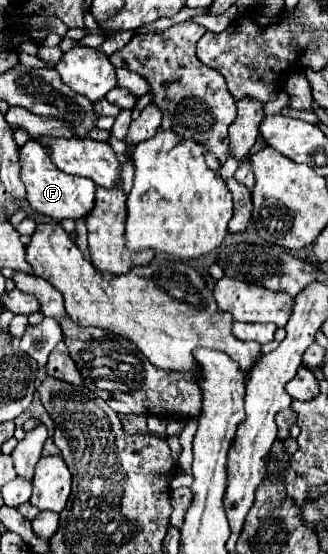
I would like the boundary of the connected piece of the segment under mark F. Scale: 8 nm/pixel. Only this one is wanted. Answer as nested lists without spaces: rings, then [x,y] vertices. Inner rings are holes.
[[[27,140],[19,148],[19,164],[21,164],[21,180],[27,190],[27,202],[33,210],[39,214],[51,216],[55,220],[71,218],[77,220],[81,216],[87,216],[87,212],[93,208],[95,202],[95,182],[81,178],[81,176],[71,176],[55,168],[55,162],[51,160],[49,148],[43,146],[37,140]]]

